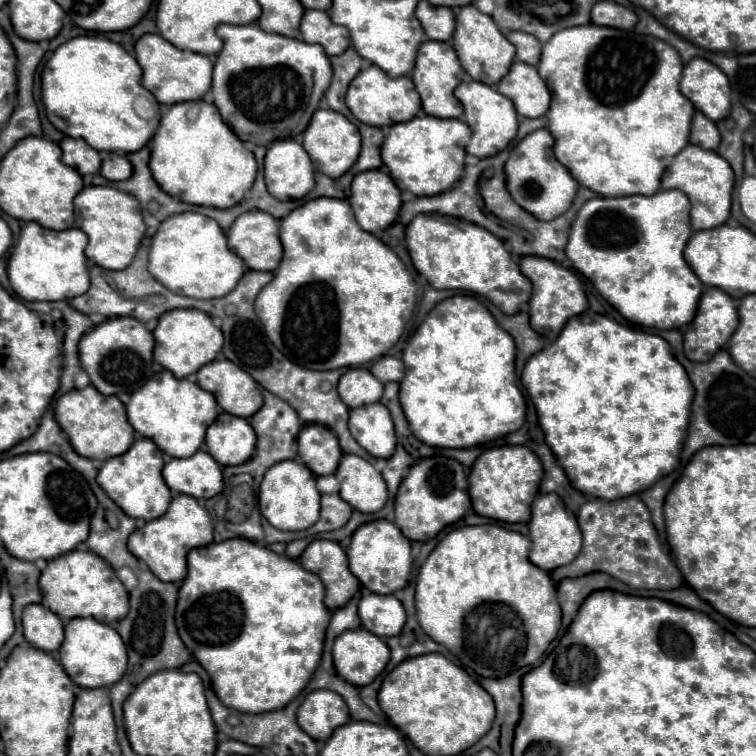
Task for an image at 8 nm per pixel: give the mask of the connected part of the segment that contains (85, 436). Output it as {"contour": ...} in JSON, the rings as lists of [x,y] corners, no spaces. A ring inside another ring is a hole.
{"contour":[[[93,385],[63,393],[55,405],[55,419],[67,433],[73,449],[87,459],[109,459],[123,455],[133,443],[133,427],[127,421],[125,405],[115,395],[103,395]]]}

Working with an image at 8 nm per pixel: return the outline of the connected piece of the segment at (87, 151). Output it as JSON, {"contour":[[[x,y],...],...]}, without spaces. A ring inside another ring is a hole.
{"contour":[[[65,137],[61,143],[63,149],[63,163],[77,169],[81,175],[97,173],[101,167],[101,153],[95,151],[91,145],[83,143],[83,139]]]}

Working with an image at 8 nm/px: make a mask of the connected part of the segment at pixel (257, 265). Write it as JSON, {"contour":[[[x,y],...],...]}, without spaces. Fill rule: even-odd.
{"contour":[[[247,211],[227,231],[227,243],[249,269],[275,271],[283,257],[279,223],[265,211]]]}

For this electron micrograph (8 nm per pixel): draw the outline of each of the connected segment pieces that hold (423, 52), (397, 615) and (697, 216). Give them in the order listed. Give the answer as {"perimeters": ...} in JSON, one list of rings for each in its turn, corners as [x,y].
{"perimeters":[[[[423,41],[419,51],[417,51],[417,61],[413,69],[413,83],[417,87],[417,93],[421,95],[423,101],[423,111],[427,115],[435,115],[441,119],[449,117],[461,117],[463,115],[463,105],[459,99],[455,99],[453,91],[455,87],[463,81],[463,67],[459,63],[459,57],[455,55],[455,49],[449,43],[439,43],[439,41]]],[[[369,593],[359,603],[359,617],[367,631],[379,637],[399,635],[405,625],[405,609],[395,595]]],[[[687,145],[667,167],[661,179],[663,189],[679,189],[683,191],[693,209],[691,209],[691,225],[695,231],[719,227],[729,219],[731,213],[731,191],[733,191],[733,169],[731,165],[715,151],[701,149],[697,145]]]]}

